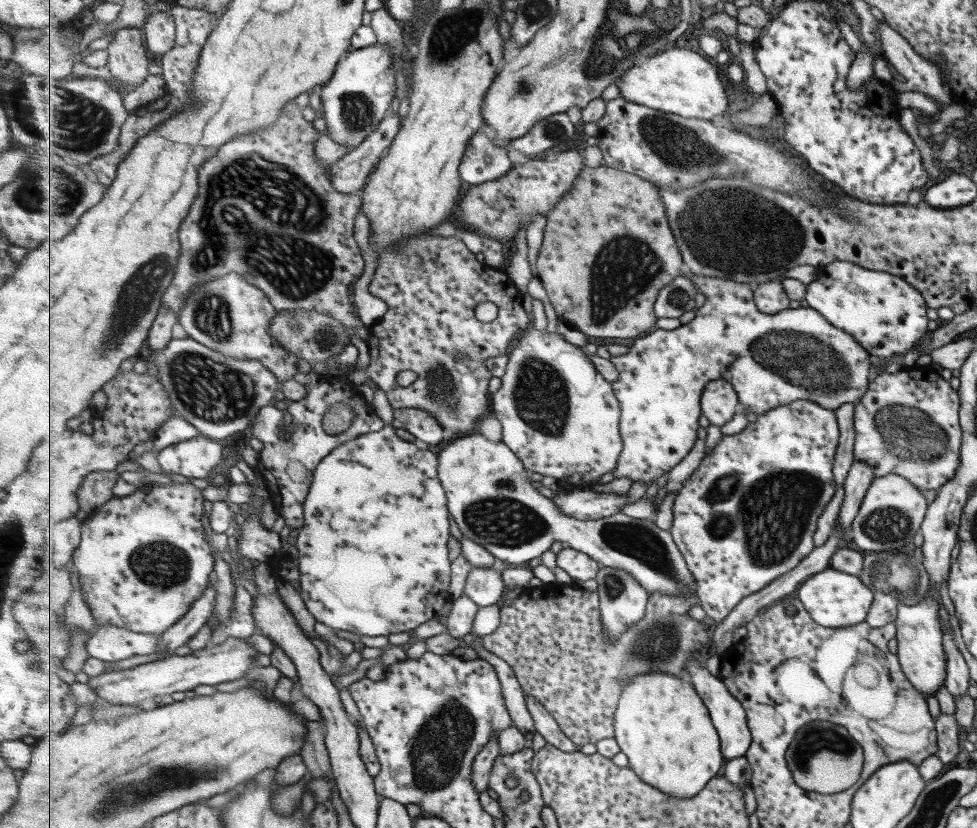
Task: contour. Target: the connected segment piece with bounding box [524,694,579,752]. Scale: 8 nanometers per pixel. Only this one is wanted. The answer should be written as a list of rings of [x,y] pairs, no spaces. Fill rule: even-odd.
[[[524,694],[529,712],[534,720],[536,731],[541,734],[547,743],[563,749],[563,752],[577,752],[579,745],[569,738],[555,717],[543,706],[543,703],[529,694]]]

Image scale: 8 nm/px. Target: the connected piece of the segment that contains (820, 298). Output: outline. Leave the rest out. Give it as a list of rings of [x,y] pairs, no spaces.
[[[834,261],[813,270],[810,281],[807,283],[805,300],[807,307],[815,309],[832,325],[851,333],[869,354],[877,356],[880,360],[899,354],[904,355],[927,332],[926,304],[917,289],[897,276],[859,268],[849,262]]]

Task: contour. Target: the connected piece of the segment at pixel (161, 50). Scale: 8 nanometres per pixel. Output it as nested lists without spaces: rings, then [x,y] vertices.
[[[169,11],[153,13],[143,31],[146,47],[151,53],[164,57],[164,54],[175,47],[177,34],[175,17]]]

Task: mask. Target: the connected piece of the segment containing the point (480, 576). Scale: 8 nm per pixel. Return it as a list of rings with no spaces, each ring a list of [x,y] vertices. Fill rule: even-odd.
[[[472,566],[468,573],[463,594],[470,597],[480,607],[501,604],[508,585],[501,575],[499,566],[477,568]]]

